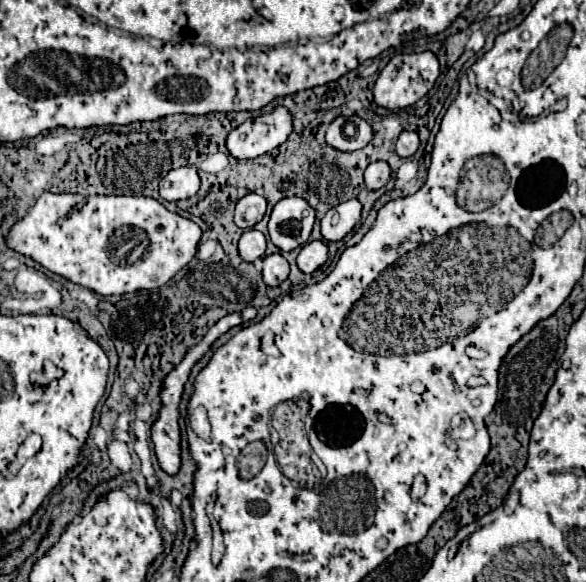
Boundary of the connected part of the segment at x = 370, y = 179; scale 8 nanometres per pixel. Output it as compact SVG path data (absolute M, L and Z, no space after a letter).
M377 160L377 162L371 162L365 170L365 186L369 190L379 190L383 188L391 178L391 168L387 162L383 160Z

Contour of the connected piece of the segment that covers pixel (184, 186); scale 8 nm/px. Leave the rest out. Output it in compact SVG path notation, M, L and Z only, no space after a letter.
M181 166L171 170L167 174L167 180L171 182L171 188L161 188L159 194L169 202L191 198L199 190L199 176L193 166Z

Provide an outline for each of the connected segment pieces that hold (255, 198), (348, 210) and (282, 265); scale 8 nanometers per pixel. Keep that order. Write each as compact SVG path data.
M249 192L235 206L235 224L243 230L249 230L263 218L265 210L267 210L267 200L255 192Z
M357 198L341 202L321 218L321 234L329 242L343 240L345 234L349 234L355 228L355 224L359 224L359 220L361 220L361 202Z
M271 254L263 258L263 280L267 286L279 286L289 276L289 264L281 254Z

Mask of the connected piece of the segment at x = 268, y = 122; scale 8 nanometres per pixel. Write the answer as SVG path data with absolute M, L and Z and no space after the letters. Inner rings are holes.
M277 106L237 126L227 136L227 148L239 160L257 158L283 144L289 138L291 130L293 130L291 112L285 106Z

